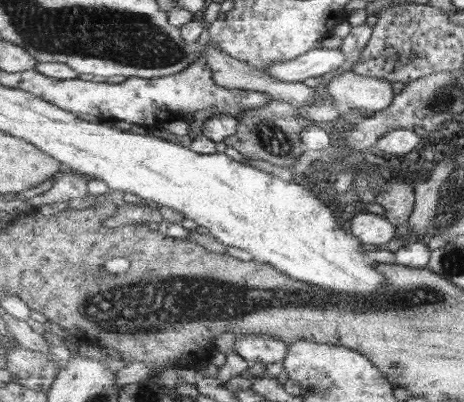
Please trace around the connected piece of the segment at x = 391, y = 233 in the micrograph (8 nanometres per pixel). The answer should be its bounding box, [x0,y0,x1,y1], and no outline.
[350,212,398,248]

